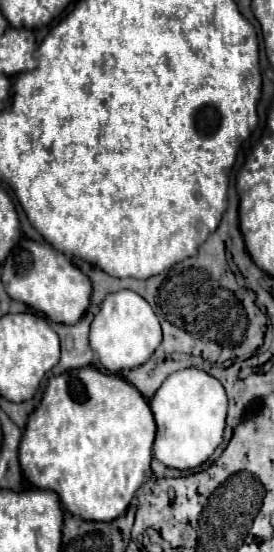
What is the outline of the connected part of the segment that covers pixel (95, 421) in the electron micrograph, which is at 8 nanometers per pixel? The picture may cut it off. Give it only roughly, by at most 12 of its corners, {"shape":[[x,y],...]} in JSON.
{"shape":[[121,375],[47,381],[19,443],[31,485],[127,511],[157,425]]}

